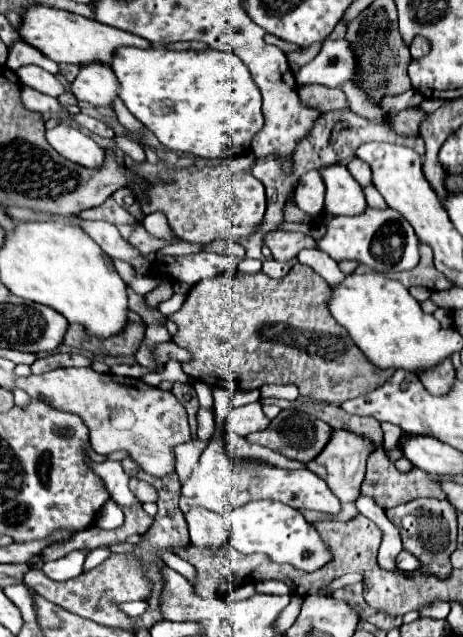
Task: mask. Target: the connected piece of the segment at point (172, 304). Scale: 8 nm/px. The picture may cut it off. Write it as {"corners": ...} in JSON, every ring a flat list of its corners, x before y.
{"corners":[[173,294,169,300,161,302,161,304,157,306,157,310,159,310,163,316,169,316,169,314,173,314,173,312,183,304,183,300,185,300,183,294]]}

